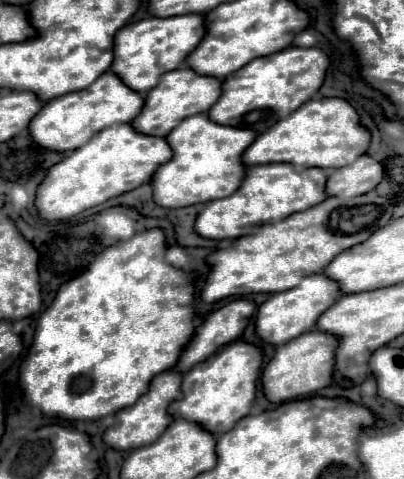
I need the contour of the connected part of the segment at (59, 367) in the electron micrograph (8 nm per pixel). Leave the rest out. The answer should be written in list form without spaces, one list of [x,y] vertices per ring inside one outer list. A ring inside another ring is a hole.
[[[161,229],[141,231],[141,233],[135,233],[129,241],[107,247],[105,251],[101,251],[95,257],[95,261],[89,265],[89,269],[85,273],[81,273],[79,277],[75,277],[75,279],[71,279],[71,281],[67,281],[59,287],[53,303],[39,317],[39,321],[37,321],[39,333],[35,329],[33,343],[31,343],[23,363],[19,367],[19,389],[23,393],[23,399],[29,405],[39,407],[43,415],[55,415],[55,417],[65,419],[65,421],[93,421],[93,419],[101,419],[105,415],[111,415],[117,409],[133,405],[133,401],[137,401],[137,397],[141,397],[141,393],[145,393],[145,385],[149,385],[149,381],[157,373],[163,373],[177,363],[181,349],[185,347],[185,341],[189,341],[189,337],[193,335],[193,329],[195,329],[193,291],[195,291],[193,279],[189,279],[181,269],[175,269],[175,267],[165,263],[165,235],[163,235]]]

